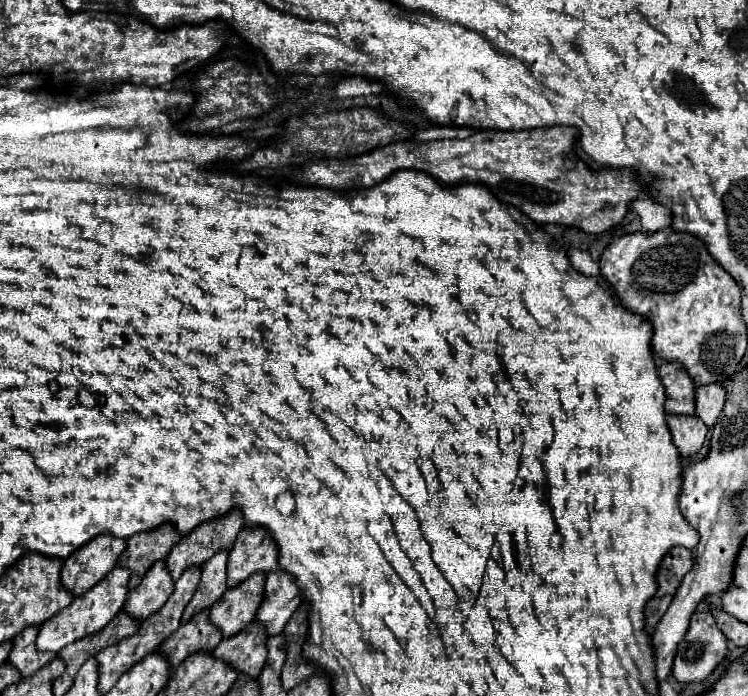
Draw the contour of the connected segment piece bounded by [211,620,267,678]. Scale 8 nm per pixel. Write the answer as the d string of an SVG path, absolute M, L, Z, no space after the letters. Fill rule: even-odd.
M253 620L243 632L231 638L223 638L221 644L211 652L215 658L229 664L239 674L259 676L267 660L267 636L263 628Z

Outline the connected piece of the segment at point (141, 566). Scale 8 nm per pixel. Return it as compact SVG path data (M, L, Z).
M165 524L155 532L141 532L137 536L131 536L127 540L125 552L117 560L119 568L127 568L131 572L131 588L139 584L139 580L157 560L167 558L167 554L179 540L181 536L171 524Z

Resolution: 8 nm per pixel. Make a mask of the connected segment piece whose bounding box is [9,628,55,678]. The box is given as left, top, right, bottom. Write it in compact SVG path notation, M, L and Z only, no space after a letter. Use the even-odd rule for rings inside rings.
M25 628L21 634L13 638L9 664L17 668L23 678L33 676L37 670L41 670L55 658L53 652L37 652L35 638L37 638L37 628Z

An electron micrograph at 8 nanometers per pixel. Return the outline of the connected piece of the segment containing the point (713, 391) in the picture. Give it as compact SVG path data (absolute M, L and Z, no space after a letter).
M709 384L703 388L697 388L695 400L697 400L697 416L705 422L705 426L713 428L719 420L719 414L725 406L727 390L721 384Z

